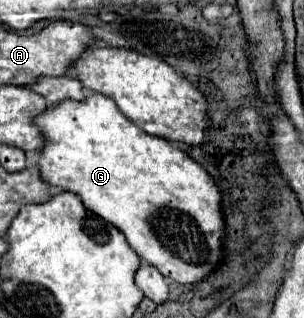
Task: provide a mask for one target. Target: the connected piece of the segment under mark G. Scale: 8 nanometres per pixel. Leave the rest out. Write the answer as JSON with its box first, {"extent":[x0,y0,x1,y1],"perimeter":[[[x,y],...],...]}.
{"extent":[34,93,224,285],"perimeter":[[[88,93],[82,101],[64,99],[34,117],[34,125],[44,137],[38,169],[48,185],[76,193],[88,211],[120,229],[136,255],[154,265],[164,277],[192,285],[212,273],[222,257],[224,221],[220,215],[220,191],[212,177],[182,149],[168,139],[138,129],[102,93]]]}

